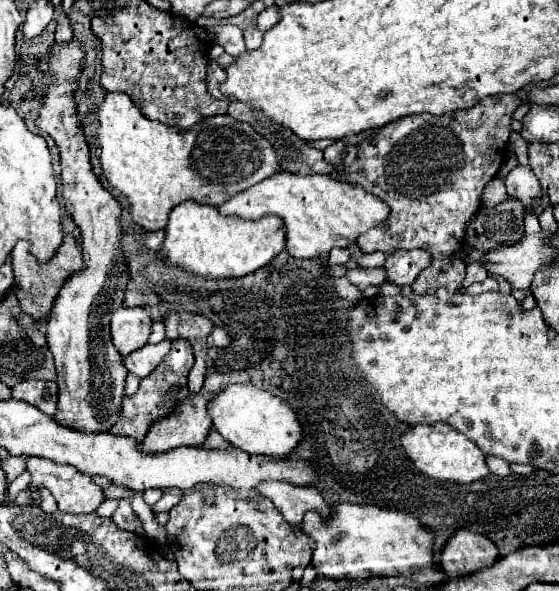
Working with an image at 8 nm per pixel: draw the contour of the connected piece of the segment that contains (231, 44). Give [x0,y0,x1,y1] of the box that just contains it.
[212,25,246,57]

